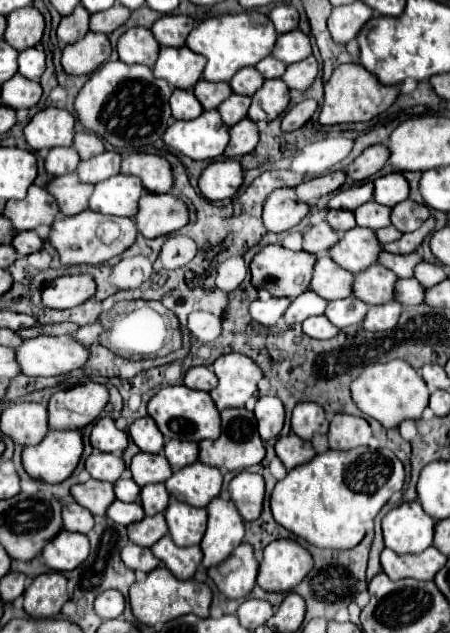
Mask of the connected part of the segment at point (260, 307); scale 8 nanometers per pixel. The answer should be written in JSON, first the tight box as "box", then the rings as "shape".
{"box":[249,297,289,327],"shape":[[[271,297],[271,299],[267,299],[267,301],[261,301],[261,299],[255,299],[251,305],[249,305],[249,313],[251,313],[251,317],[257,321],[257,323],[261,323],[261,325],[265,325],[265,327],[273,327],[279,319],[281,319],[281,315],[285,313],[285,309],[289,307],[289,299],[275,299],[275,297]]]}

